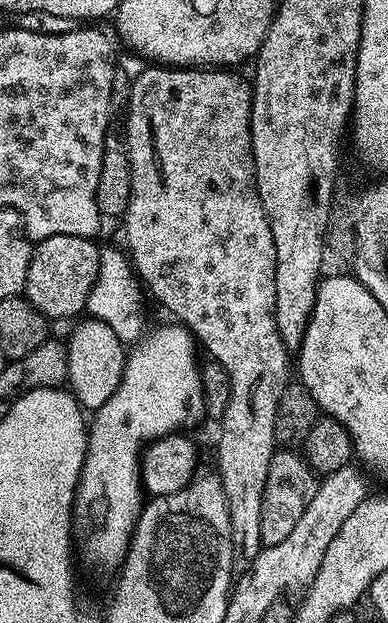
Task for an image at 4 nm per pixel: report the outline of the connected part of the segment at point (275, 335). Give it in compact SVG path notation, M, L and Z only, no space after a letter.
M149 66L146 72L141 72L133 80L133 85L129 88L129 117L125 120L125 129L123 135L126 145L129 150L129 165L131 166L131 174L133 175L133 185L131 186L131 198L129 205L123 217L125 223L125 244L127 249L128 259L131 261L131 267L140 283L144 285L149 292L170 312L174 321L180 322L184 327L188 328L193 333L196 343L202 349L205 348L210 352L212 359L220 364L221 369L229 375L229 397L227 398L227 410L223 414L223 418L219 422L221 433L217 436L217 469L215 475L220 480L223 486L223 494L227 502L227 510L229 511L229 521L231 522L231 534L233 535L233 547L236 555L245 559L245 562L252 562L254 558L260 554L263 547L261 539L259 538L259 518L261 517L261 510L263 508L263 486L267 486L267 469L271 467L271 458L275 451L275 410L279 410L279 398L283 394L285 385L290 383L291 376L289 376L289 368L291 372L291 353L283 346L283 342L279 338L279 330L275 326L275 240L271 238L271 230L267 222L267 216L263 214L263 206L259 202L259 194L255 186L255 178L253 177L253 147L251 146L251 102L253 101L253 94L248 83L245 84L237 76L232 76L232 71L229 70L190 70L189 68L179 68L176 66Z

